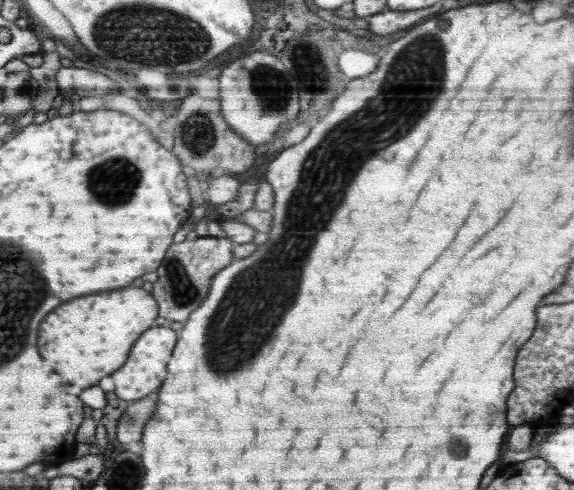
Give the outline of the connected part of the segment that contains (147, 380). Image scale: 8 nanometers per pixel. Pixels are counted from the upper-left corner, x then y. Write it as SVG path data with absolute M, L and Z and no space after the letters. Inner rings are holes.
M154 325L154 328L150 328L150 332L146 332L146 336L138 340L138 348L134 348L134 356L130 356L130 360L126 360L126 364L111 376L115 384L116 396L120 400L134 402L144 399L151 392L158 391L166 376L166 362L171 359L176 348L174 344L177 344L178 339L176 331L169 326Z

